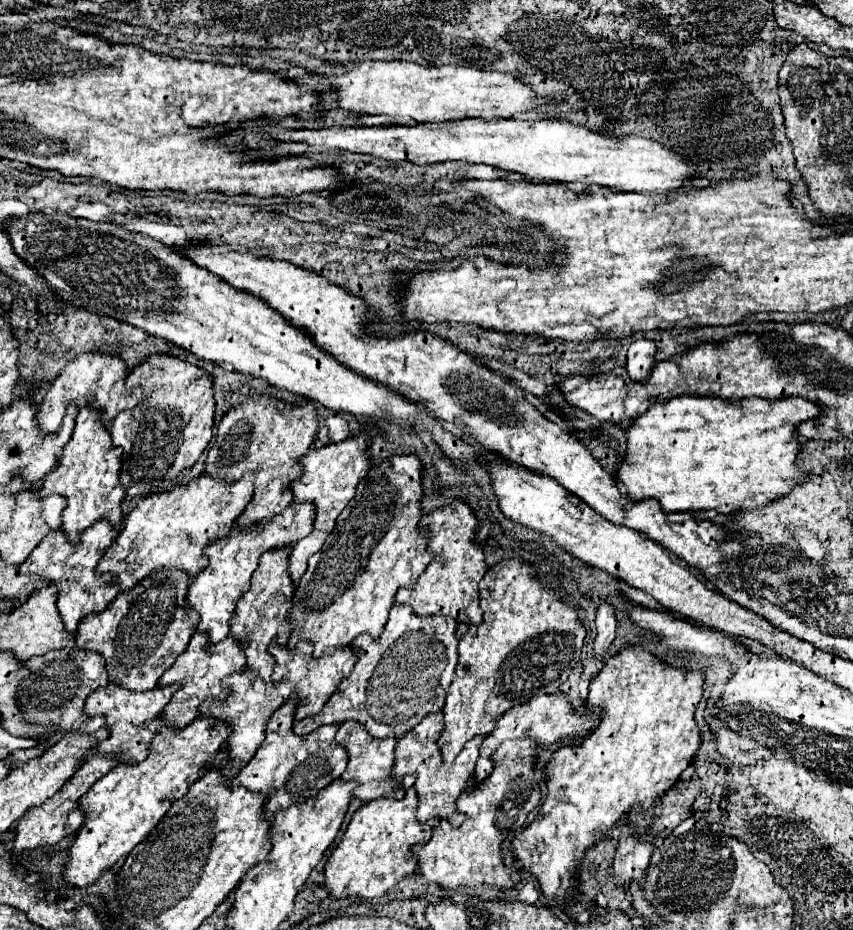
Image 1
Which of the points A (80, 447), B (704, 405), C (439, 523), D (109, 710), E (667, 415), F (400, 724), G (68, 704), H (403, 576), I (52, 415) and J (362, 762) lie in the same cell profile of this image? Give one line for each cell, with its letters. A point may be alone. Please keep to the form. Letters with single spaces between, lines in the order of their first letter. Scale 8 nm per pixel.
A
B E
C
D
F
G
H
I
J

